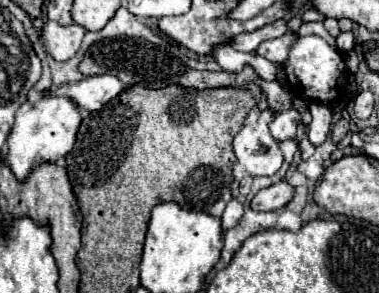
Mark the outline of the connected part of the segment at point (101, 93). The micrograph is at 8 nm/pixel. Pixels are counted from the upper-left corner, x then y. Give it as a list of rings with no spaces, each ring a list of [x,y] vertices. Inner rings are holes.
[[[92,75],[72,85],[54,87],[46,93],[70,97],[80,109],[86,109],[86,111],[100,111],[108,101],[118,97],[122,89],[126,89],[126,85],[114,75]]]

